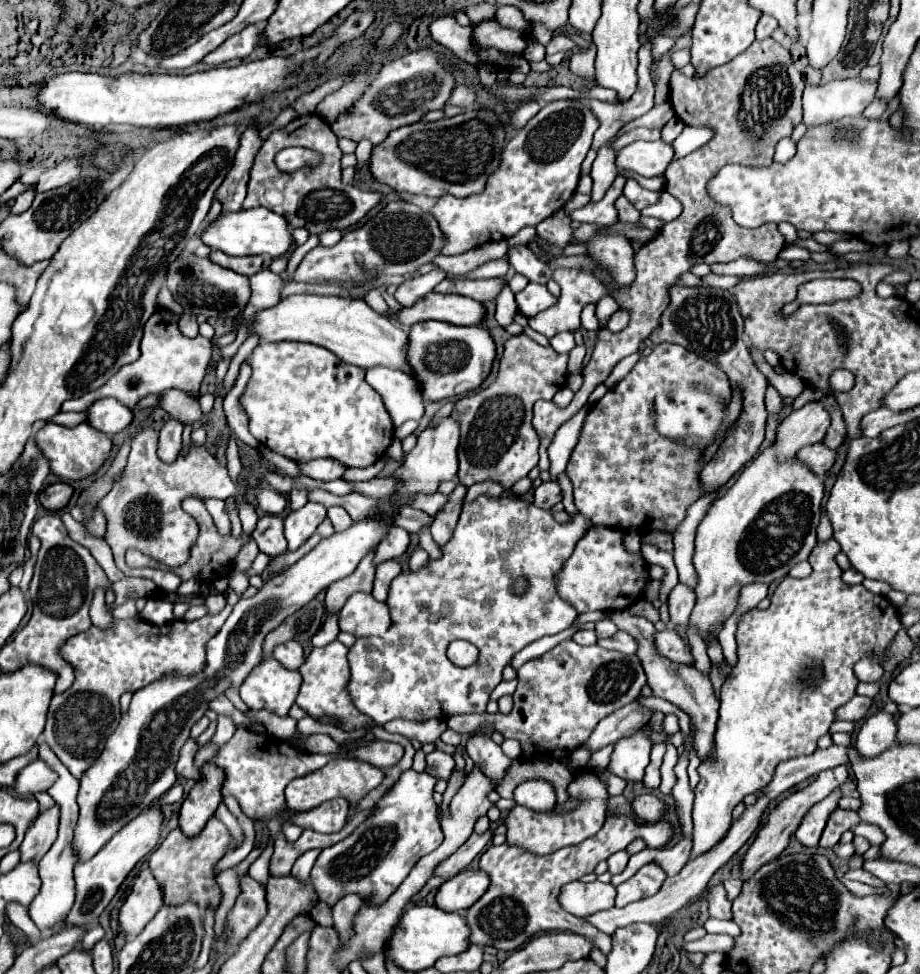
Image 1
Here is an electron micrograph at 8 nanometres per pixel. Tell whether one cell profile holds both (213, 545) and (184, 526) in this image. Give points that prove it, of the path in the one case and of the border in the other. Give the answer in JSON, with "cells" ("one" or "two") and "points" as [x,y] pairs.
{"cells":"two","points":[[187,561],[189,558],[189,547],[191,547],[193,541],[197,540],[199,528],[197,527],[196,520],[182,508],[182,502],[186,499]]}

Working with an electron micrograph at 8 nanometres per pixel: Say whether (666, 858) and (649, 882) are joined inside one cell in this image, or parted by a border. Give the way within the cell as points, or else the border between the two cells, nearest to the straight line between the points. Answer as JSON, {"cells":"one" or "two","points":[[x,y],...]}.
{"cells":"two","points":[[618,883],[632,878],[647,863],[658,863],[665,874],[667,874],[667,877]]}

